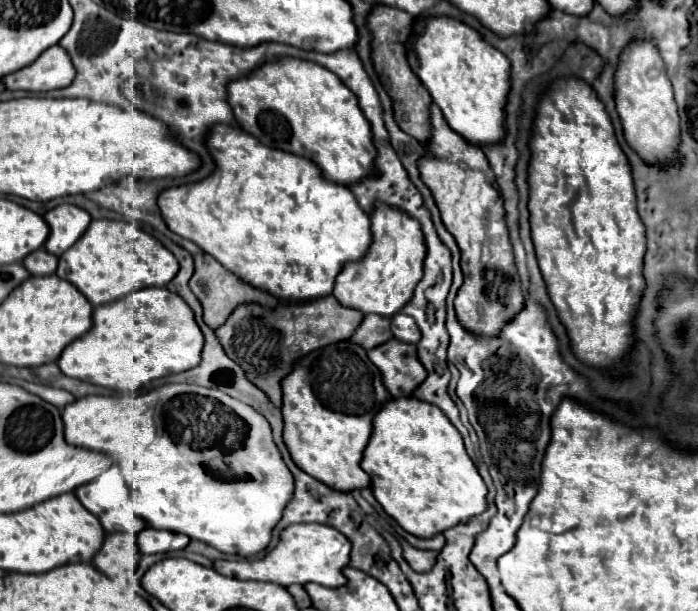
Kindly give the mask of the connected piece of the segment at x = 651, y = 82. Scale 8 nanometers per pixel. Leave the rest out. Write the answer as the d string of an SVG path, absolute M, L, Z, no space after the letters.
M631 41L619 53L619 65L613 75L615 103L623 123L625 139L647 161L677 157L679 145L679 121L677 103L673 101L671 81L665 71L665 63L651 41Z

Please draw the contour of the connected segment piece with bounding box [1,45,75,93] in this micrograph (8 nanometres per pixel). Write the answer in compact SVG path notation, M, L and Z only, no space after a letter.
M59 45L49 47L37 61L31 65L9 73L1 79L5 89L23 89L23 91L33 91L33 93L43 93L51 89L61 89L67 87L75 77L73 63L69 61L67 51L63 51Z

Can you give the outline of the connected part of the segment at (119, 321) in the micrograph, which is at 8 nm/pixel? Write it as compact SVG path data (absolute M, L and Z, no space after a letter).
M145 287L123 299L95 307L93 327L65 347L57 363L67 377L135 393L153 379L197 367L203 341L191 307L177 293L165 287Z

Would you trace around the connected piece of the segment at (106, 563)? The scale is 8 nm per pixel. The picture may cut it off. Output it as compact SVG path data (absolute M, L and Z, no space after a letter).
M109 533L101 551L93 557L93 565L107 577L117 577L135 567L139 557L137 537L129 533Z

